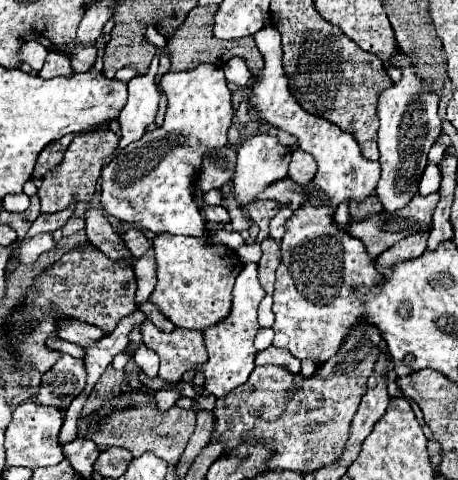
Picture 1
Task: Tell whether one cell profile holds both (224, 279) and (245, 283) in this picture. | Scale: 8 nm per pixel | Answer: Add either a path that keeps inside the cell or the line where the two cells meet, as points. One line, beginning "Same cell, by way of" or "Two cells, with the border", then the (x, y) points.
Two cells, with the border (224, 320), (224, 317), (227, 317), (228, 313), (230, 313), (232, 291), (236, 277), (238, 277), (243, 269), (243, 264)

